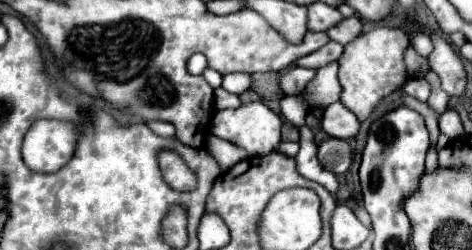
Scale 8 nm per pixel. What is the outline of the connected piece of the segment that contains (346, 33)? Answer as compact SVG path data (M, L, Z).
M350 17L350 19L342 19L340 23L336 23L332 29L328 29L326 33L328 33L328 37L332 39L332 41L338 41L338 43L342 43L342 45L346 45L348 41L352 41L352 39L356 39L358 37L358 33L360 33L360 29L362 29L362 21L360 21L360 17Z

